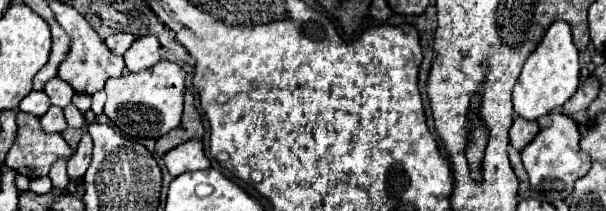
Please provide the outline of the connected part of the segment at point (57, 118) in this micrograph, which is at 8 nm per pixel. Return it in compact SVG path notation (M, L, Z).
M51 107L41 119L41 129L45 133L61 133L67 129L67 123L65 123L65 117L63 117L63 109L61 107Z

